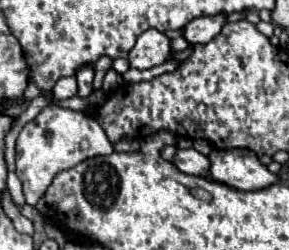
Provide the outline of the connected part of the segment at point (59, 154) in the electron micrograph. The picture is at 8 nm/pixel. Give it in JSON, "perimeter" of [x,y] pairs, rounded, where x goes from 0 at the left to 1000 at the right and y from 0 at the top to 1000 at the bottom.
{"perimeter":[[[197,416],[156,424],[121,480],[80,504],[59,552],[59,704],[80,728],[80,776],[93,816],[128,824],[128,808],[149,792],[204,688],[239,680],[301,632],[377,616],[391,616],[391,576],[370,560],[329,472],[301,464],[294,448],[211,432]]]}

